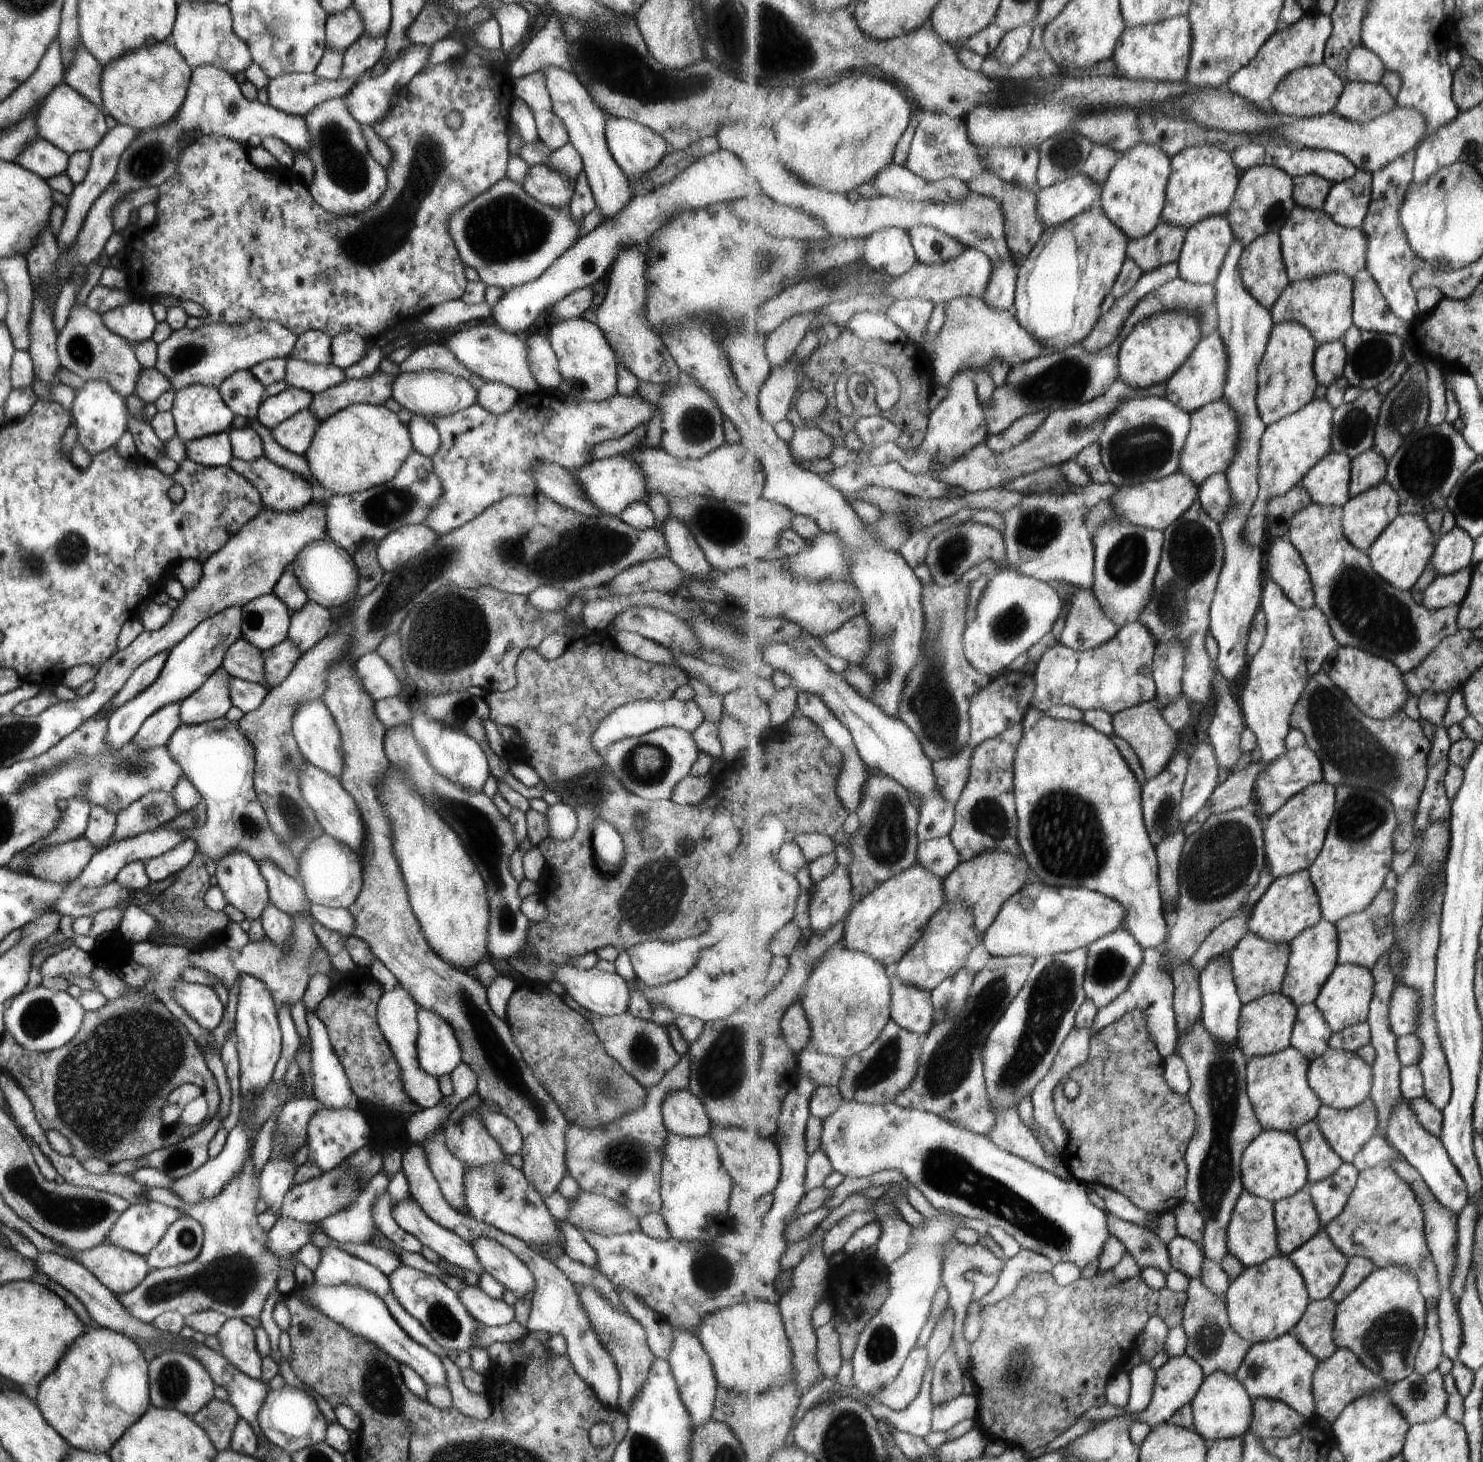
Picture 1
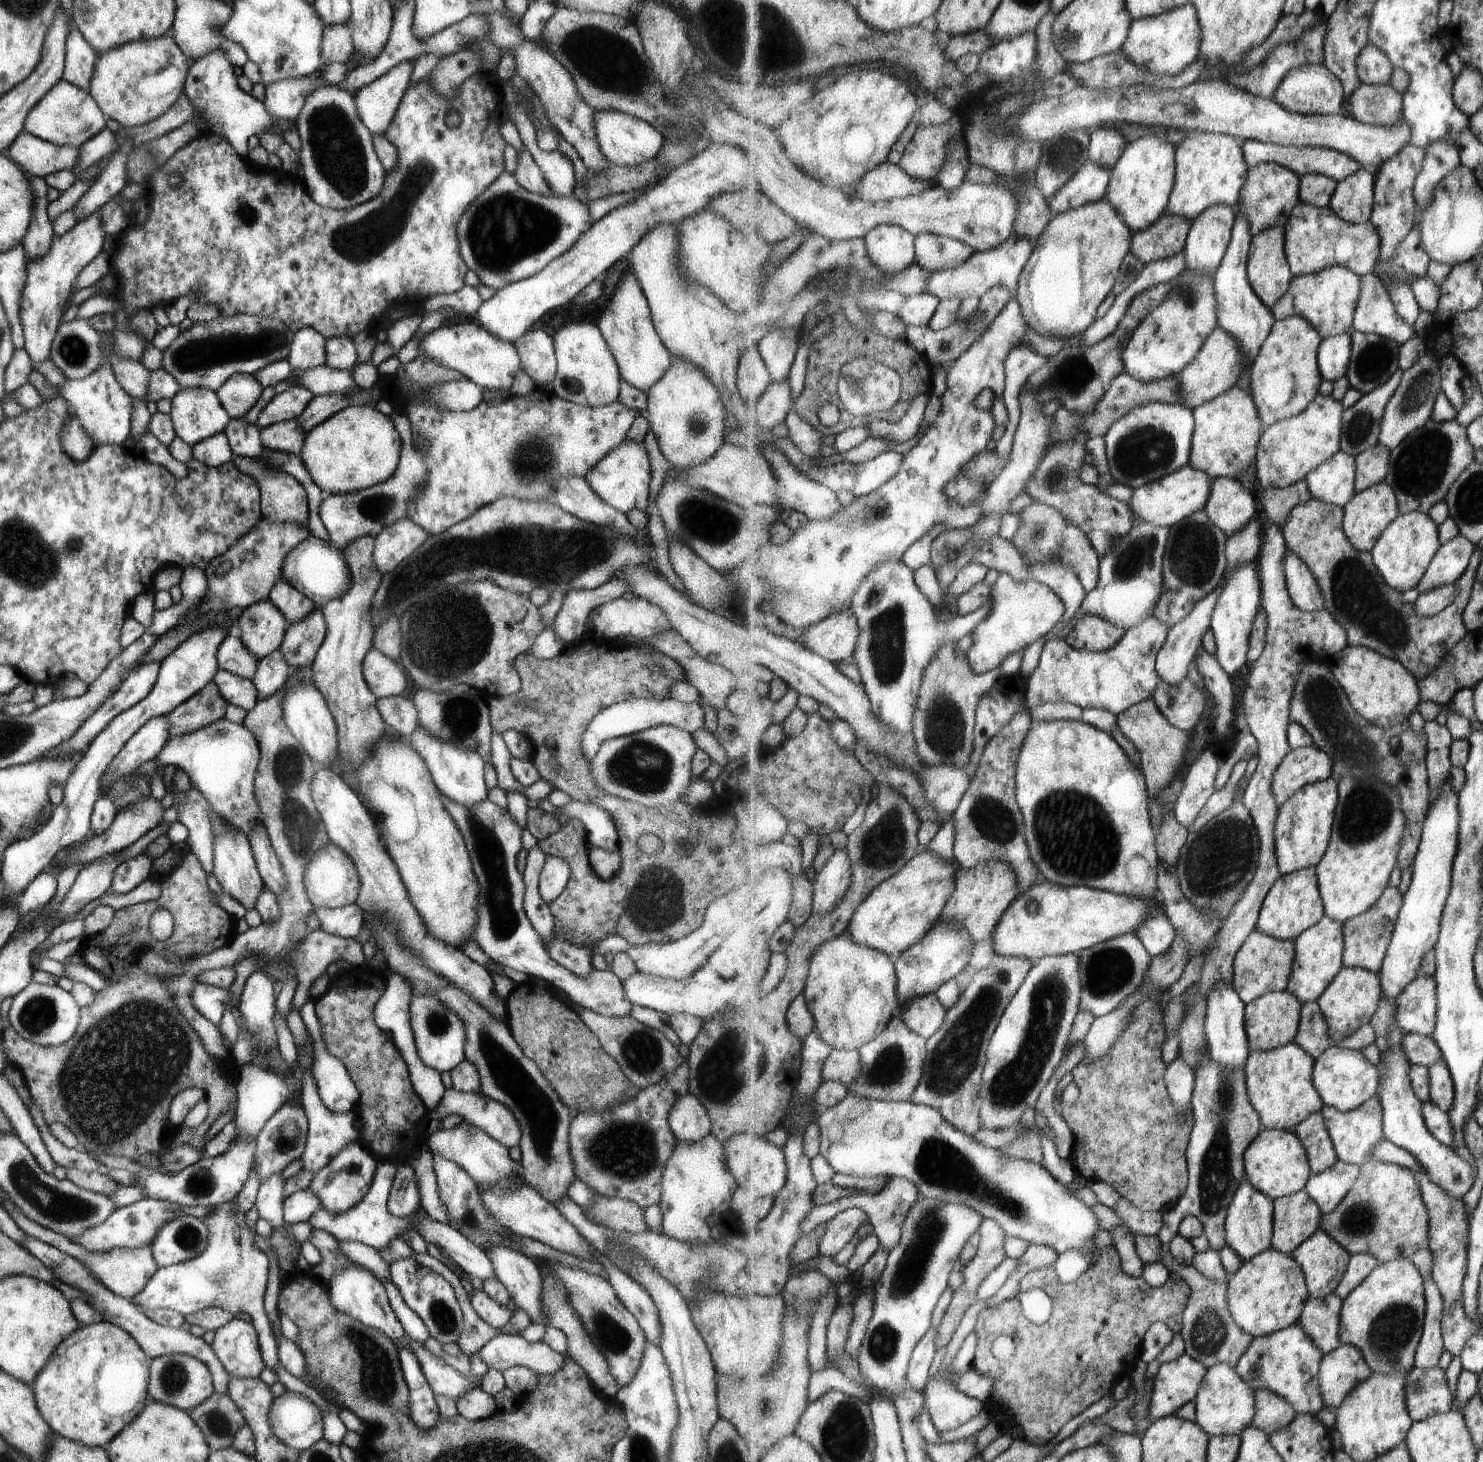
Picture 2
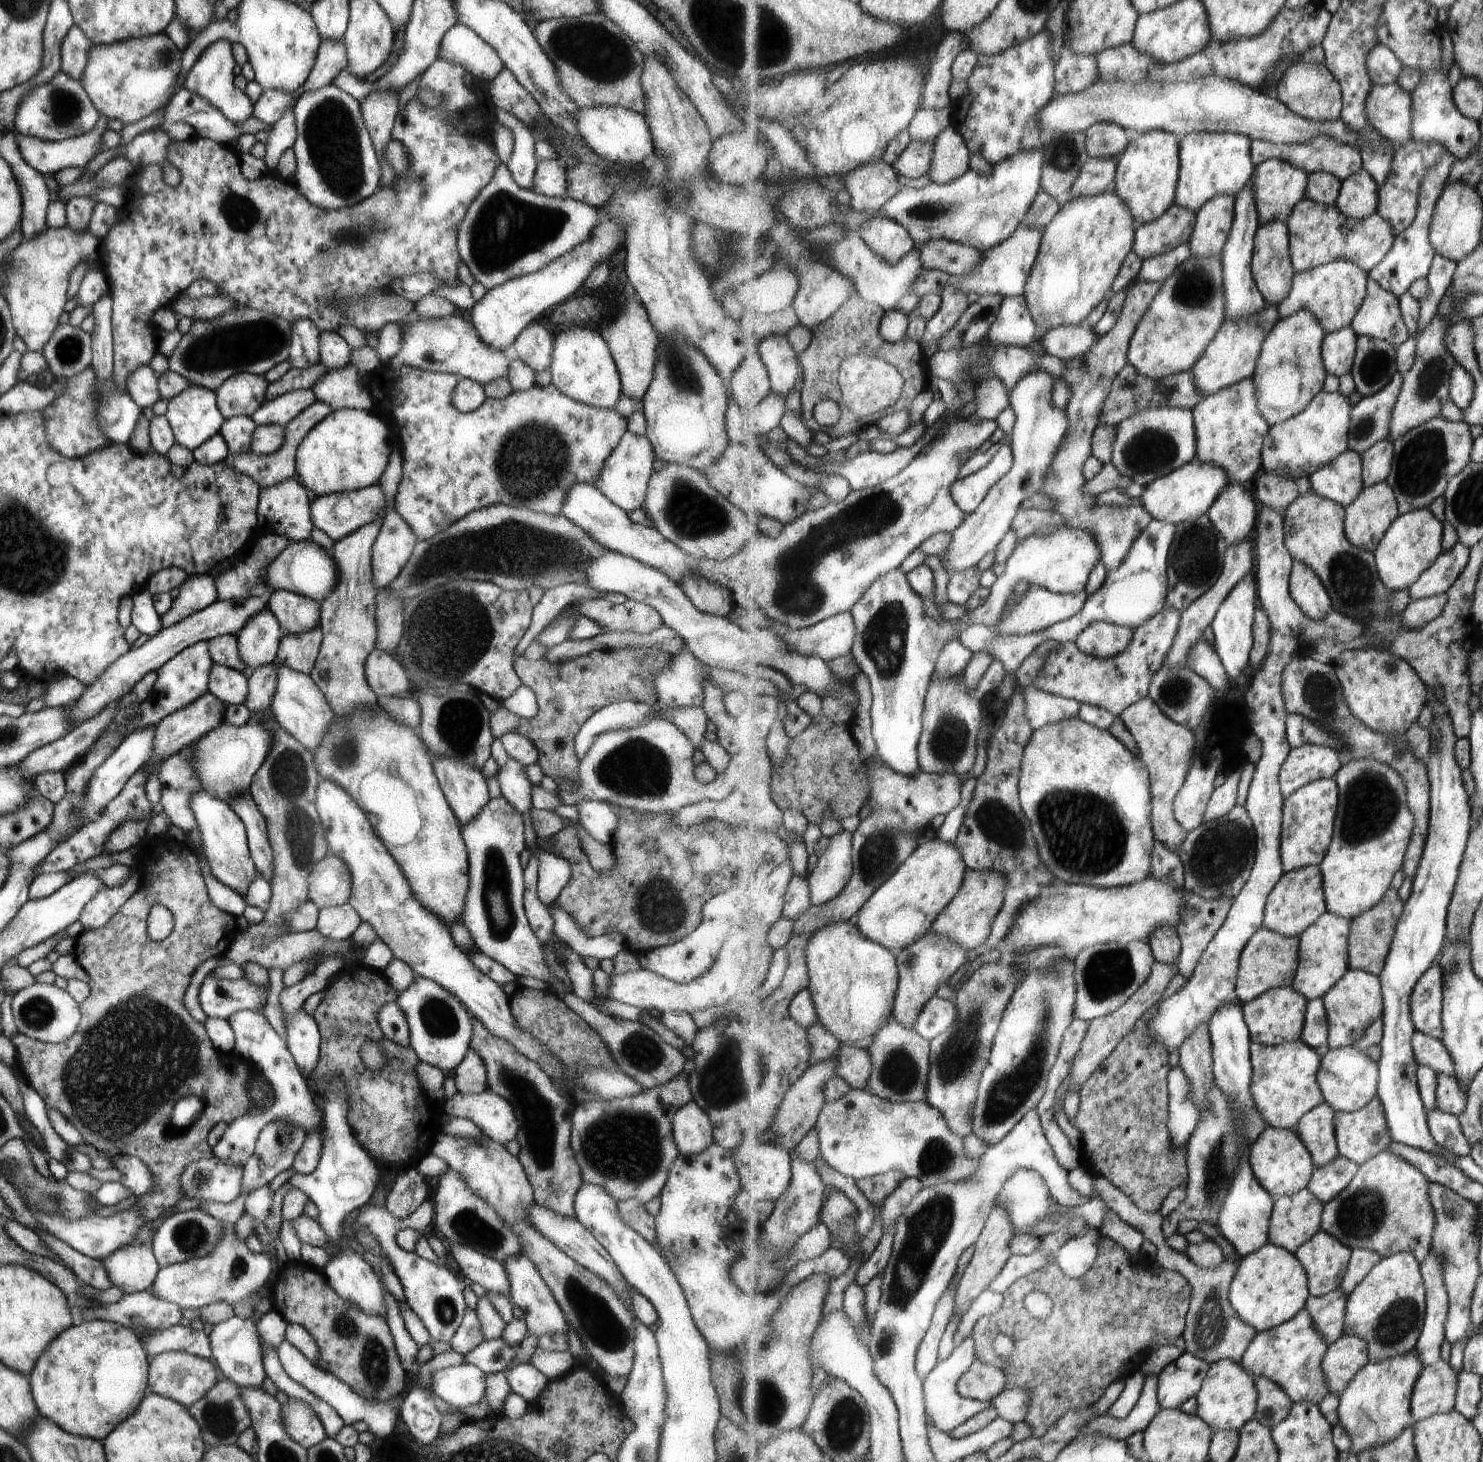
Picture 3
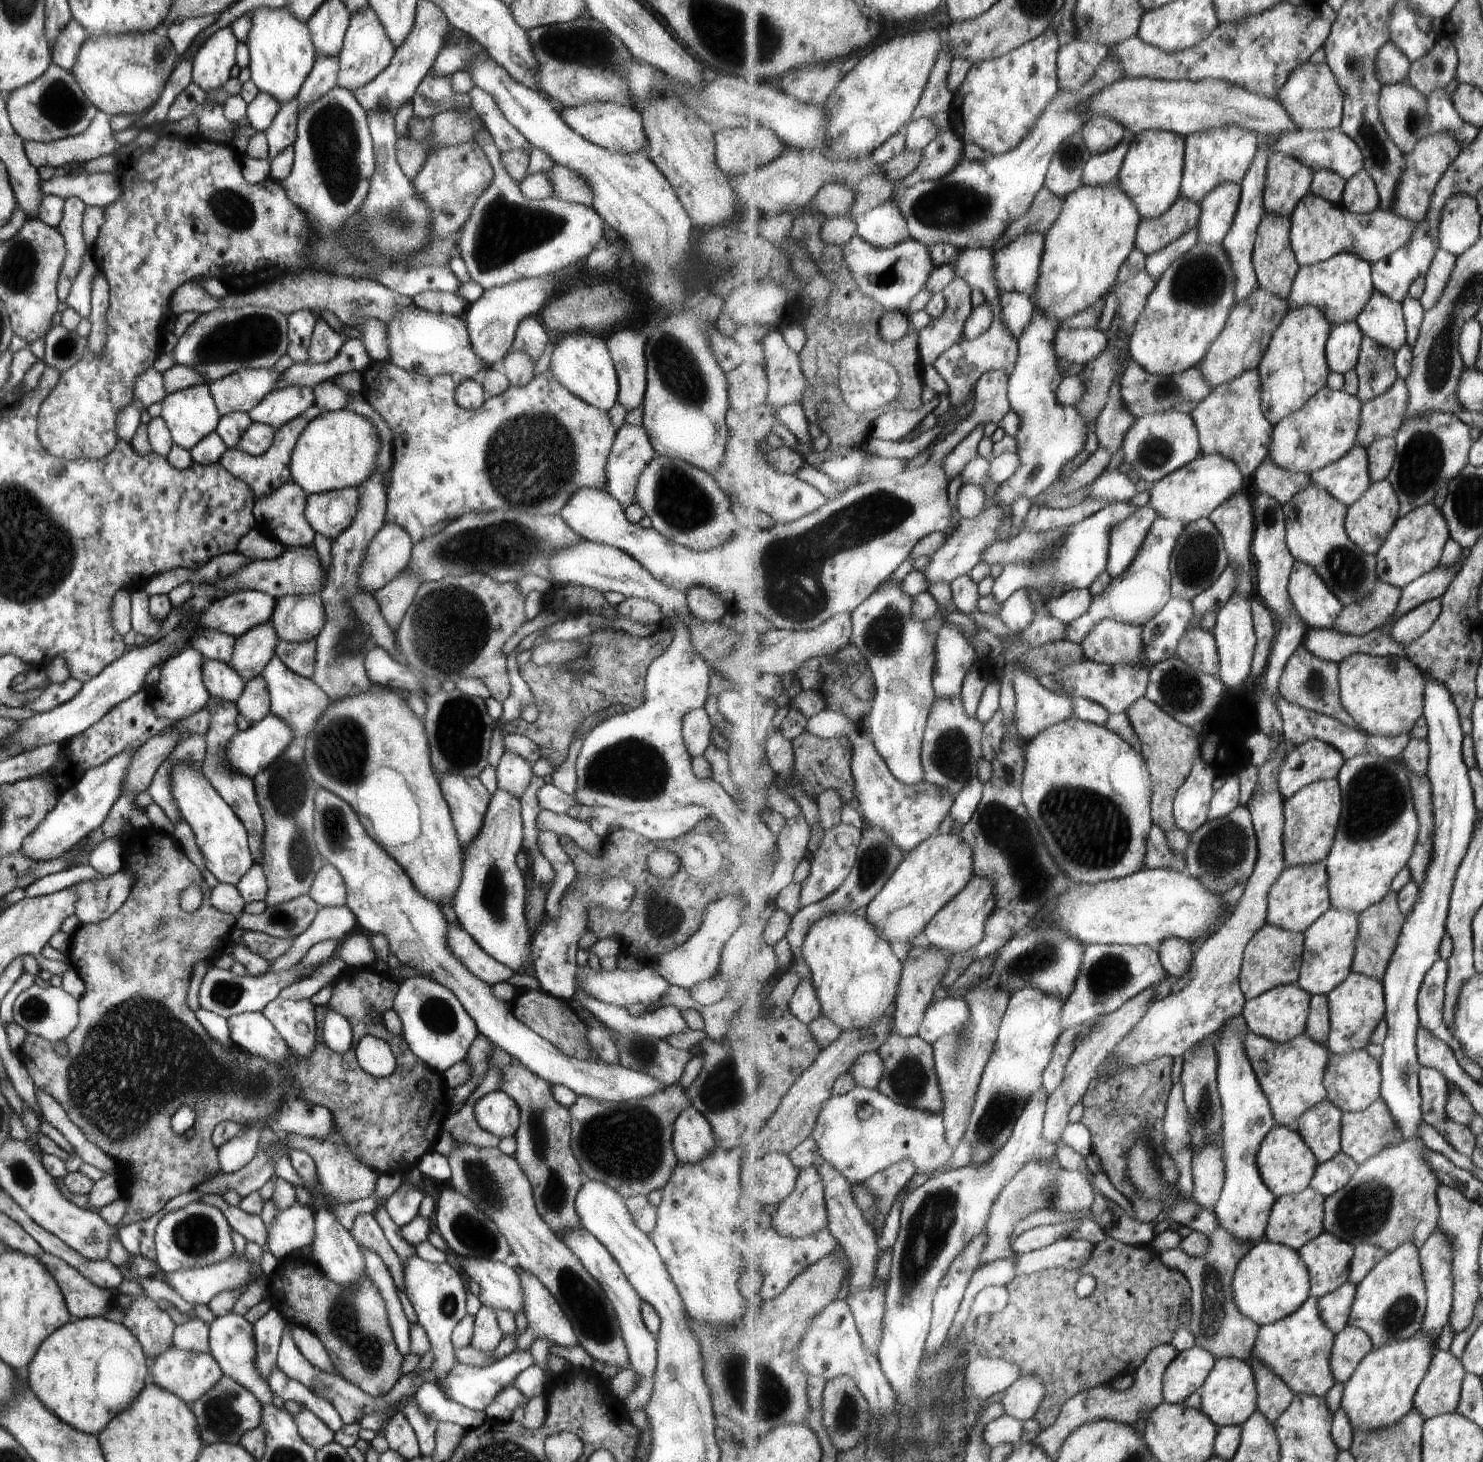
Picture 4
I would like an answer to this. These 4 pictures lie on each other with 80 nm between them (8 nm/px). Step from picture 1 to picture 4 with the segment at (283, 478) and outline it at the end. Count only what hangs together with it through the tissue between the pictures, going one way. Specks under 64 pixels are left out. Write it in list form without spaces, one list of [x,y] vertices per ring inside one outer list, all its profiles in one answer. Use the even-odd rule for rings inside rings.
[[[291,480],[272,490],[270,495],[259,496],[255,500],[254,510],[257,512],[257,520],[260,527],[266,530],[272,538],[279,541],[285,548],[311,546],[315,532],[309,526],[303,514],[307,497],[306,492],[296,482]]]

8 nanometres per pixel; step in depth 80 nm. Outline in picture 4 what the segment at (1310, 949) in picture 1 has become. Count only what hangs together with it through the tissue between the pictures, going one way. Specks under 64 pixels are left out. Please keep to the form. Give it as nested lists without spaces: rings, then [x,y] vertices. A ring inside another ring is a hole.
[[[1331,907],[1311,928],[1305,932],[1305,950],[1302,971],[1297,986],[1311,996],[1328,995],[1335,990],[1352,972],[1356,954],[1356,938],[1360,926],[1360,915],[1353,911]]]

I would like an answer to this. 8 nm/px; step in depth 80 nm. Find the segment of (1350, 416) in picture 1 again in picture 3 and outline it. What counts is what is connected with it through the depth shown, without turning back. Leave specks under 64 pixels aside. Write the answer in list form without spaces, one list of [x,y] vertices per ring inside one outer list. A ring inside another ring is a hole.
[[[1397,371],[1392,381],[1372,397],[1363,397],[1352,410],[1349,449],[1363,454],[1378,442],[1387,440],[1391,430],[1392,412],[1402,389],[1402,374]]]

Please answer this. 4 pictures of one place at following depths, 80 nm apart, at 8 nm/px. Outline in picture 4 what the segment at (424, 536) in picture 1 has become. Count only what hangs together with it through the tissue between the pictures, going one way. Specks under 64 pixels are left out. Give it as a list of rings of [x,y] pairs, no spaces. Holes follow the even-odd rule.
[[[384,522],[365,549],[358,585],[369,593],[384,587],[406,568],[412,546],[411,537],[401,526]]]

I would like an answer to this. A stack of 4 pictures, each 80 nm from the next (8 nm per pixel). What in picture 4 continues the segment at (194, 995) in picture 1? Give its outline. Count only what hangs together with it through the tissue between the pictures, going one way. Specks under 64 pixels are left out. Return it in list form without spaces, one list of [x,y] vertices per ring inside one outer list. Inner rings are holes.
[[[211,963],[207,972],[200,979],[198,1003],[201,1008],[219,1014],[219,1016],[223,1016],[225,1019],[243,1011],[261,1011],[271,999],[278,996],[282,988],[285,988],[289,983],[295,982],[301,977],[309,976],[311,971],[305,970],[299,976],[299,970],[289,968],[276,973],[271,973],[267,970],[267,972],[258,977],[250,977],[247,975],[235,976],[231,971],[217,969]]]

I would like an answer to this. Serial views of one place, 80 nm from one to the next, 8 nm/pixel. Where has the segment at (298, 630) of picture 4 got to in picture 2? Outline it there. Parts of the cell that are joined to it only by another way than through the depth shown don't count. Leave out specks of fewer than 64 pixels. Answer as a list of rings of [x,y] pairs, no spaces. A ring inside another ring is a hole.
[[[281,578],[271,587],[267,599],[284,614],[289,624],[301,620],[311,609],[315,609],[314,602],[305,598],[302,592],[295,590]]]

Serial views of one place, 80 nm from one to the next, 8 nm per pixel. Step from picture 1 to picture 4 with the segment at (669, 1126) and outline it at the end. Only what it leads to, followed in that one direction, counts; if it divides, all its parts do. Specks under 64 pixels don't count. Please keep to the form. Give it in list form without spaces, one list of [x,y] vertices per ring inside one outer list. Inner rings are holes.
[[[693,1105],[674,1118],[671,1146],[677,1162],[696,1163],[715,1145],[711,1125]]]

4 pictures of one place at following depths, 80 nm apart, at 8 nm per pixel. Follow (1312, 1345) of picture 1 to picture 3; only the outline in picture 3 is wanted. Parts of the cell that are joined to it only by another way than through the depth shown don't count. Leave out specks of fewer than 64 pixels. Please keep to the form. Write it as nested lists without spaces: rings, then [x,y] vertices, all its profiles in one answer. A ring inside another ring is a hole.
[[[1337,1289],[1322,1297],[1311,1295],[1307,1301],[1306,1309],[1329,1346],[1344,1335],[1348,1296],[1341,1289]]]

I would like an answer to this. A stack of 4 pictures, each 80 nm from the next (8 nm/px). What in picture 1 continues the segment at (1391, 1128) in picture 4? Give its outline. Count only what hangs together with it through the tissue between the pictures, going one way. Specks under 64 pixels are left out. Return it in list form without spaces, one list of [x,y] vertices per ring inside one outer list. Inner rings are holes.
[[[1371,1097],[1352,1110],[1322,1105],[1315,1120],[1345,1163],[1355,1162],[1361,1149],[1377,1139],[1380,1124],[1378,1110]]]

